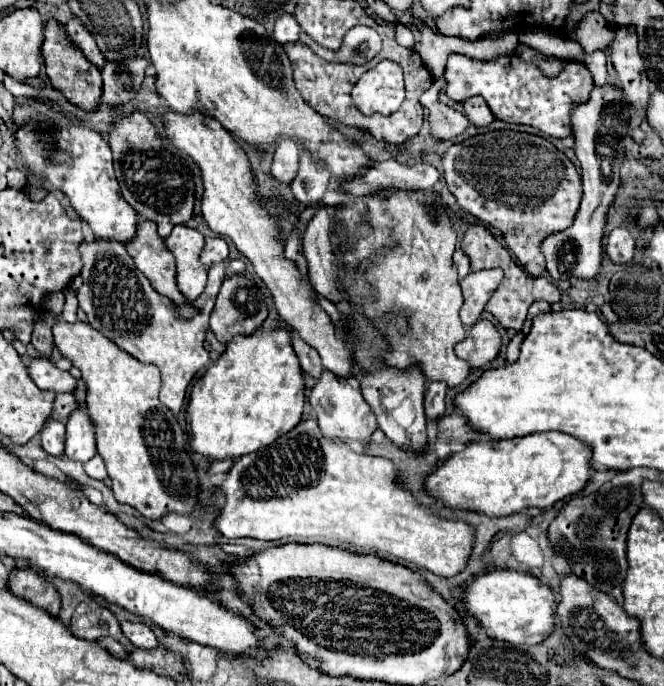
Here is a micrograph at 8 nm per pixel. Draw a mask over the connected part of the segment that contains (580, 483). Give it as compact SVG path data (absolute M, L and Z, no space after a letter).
M538 432L514 439L492 440L482 437L464 452L452 454L438 470L426 478L426 492L444 502L454 512L478 512L486 516L508 516L526 508L550 508L558 500L582 492L590 480L590 446L562 432Z

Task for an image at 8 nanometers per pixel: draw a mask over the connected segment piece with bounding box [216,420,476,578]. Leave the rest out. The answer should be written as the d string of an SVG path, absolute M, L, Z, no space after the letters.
M302 420L288 436L268 444L264 452L258 450L238 458L222 482L222 492L226 496L226 506L216 518L216 528L226 538L332 538L356 548L364 548L362 552L388 552L396 558L414 562L416 566L424 566L444 578L456 576L466 568L476 542L476 528L470 522L462 518L450 520L438 516L414 500L410 490L402 486L400 470L390 460L360 454L350 450L346 444L326 440L316 420Z

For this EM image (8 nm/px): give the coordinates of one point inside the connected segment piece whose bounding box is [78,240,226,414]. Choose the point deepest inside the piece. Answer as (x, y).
(115, 294)

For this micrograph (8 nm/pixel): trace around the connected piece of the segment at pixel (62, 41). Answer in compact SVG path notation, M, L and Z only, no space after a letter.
M50 20L44 28L44 44L42 44L42 56L46 62L46 74L56 90L64 94L64 98L82 108L82 110L96 110L100 106L100 96L102 96L102 76L98 68L92 68L92 64L70 44L64 28L56 22Z

